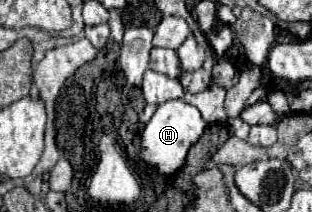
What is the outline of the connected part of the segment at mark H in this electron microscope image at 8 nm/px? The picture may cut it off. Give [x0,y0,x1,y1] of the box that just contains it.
[140,99,206,177]

